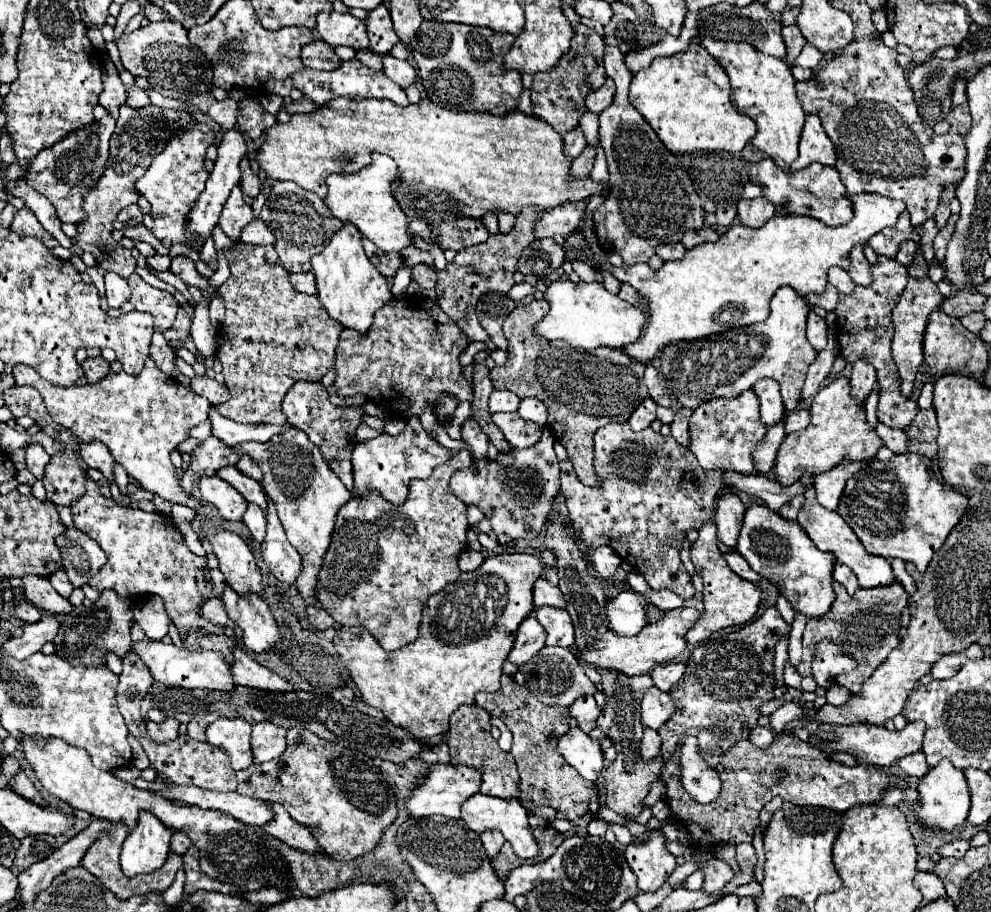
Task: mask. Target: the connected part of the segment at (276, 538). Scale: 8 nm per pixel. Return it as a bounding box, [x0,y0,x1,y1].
[261,497,301,583]

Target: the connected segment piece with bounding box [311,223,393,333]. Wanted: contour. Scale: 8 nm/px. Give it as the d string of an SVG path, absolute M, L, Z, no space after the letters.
M345 223L331 237L329 245L325 245L323 253L311 259L311 265L313 265L313 275L317 279L317 291L319 291L317 297L325 305L329 317L345 327L365 333L373 323L375 311L381 309L385 303L389 303L389 299L393 299L393 293L385 277L367 259L361 239L363 235L357 231L357 227Z

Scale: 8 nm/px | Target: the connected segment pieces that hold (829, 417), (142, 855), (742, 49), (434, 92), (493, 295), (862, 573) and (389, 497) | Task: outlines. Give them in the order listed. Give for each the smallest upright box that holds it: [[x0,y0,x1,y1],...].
[[775,377,883,487],[121,811,173,877],[701,37,805,169],[411,21,523,115],[475,291,515,351],[797,487,895,587],[353,415,455,505]]

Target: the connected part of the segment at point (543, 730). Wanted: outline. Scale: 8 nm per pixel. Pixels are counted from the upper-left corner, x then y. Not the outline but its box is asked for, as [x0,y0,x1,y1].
[475,675,599,827]

